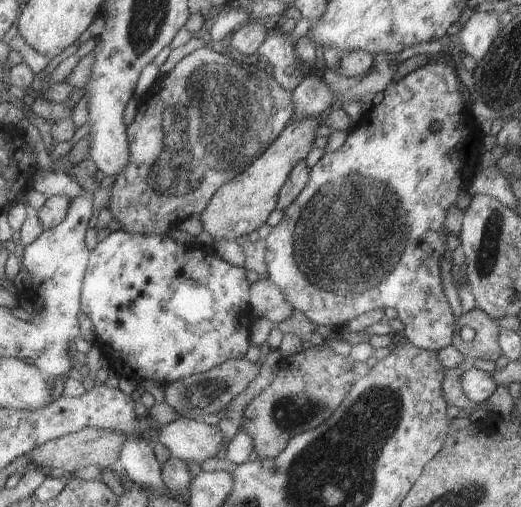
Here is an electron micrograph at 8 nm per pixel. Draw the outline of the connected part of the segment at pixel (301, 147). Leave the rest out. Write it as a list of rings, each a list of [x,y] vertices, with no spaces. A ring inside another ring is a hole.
[[[320,116],[291,120],[263,154],[212,194],[206,207],[199,213],[202,229],[218,241],[246,236],[262,226],[275,209],[279,190],[292,167],[304,159],[313,147],[314,132],[318,126]]]

